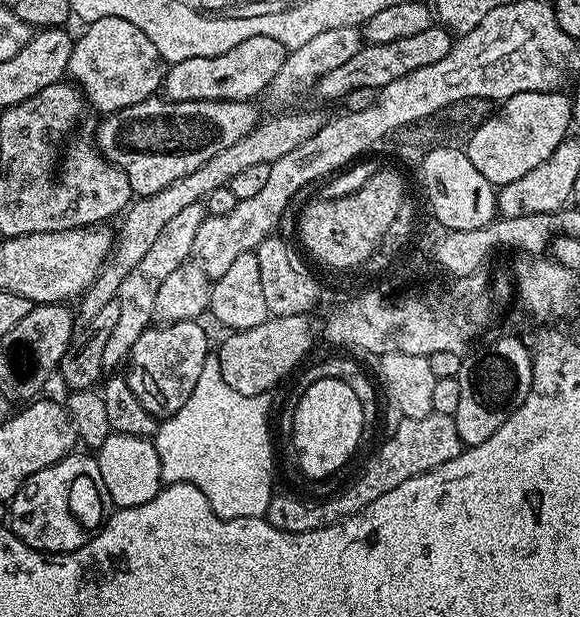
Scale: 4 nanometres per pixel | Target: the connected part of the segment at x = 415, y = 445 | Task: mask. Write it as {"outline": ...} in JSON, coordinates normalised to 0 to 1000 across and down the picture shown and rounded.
{"outline":[[[740,671],[722,677],[693,677],[681,694],[679,705],[645,736],[645,744],[631,755],[631,768],[624,768],[605,788],[597,788],[578,807],[562,807],[557,814],[519,814],[514,807],[498,807],[486,797],[474,799],[466,809],[455,835],[469,856],[522,865],[552,856],[576,853],[591,846],[609,833],[619,833],[641,810],[655,810],[662,797],[676,797],[676,791],[697,784],[697,778],[710,778],[717,771],[759,759],[772,746],[793,739],[800,728],[786,700],[786,687],[774,671]]]}

